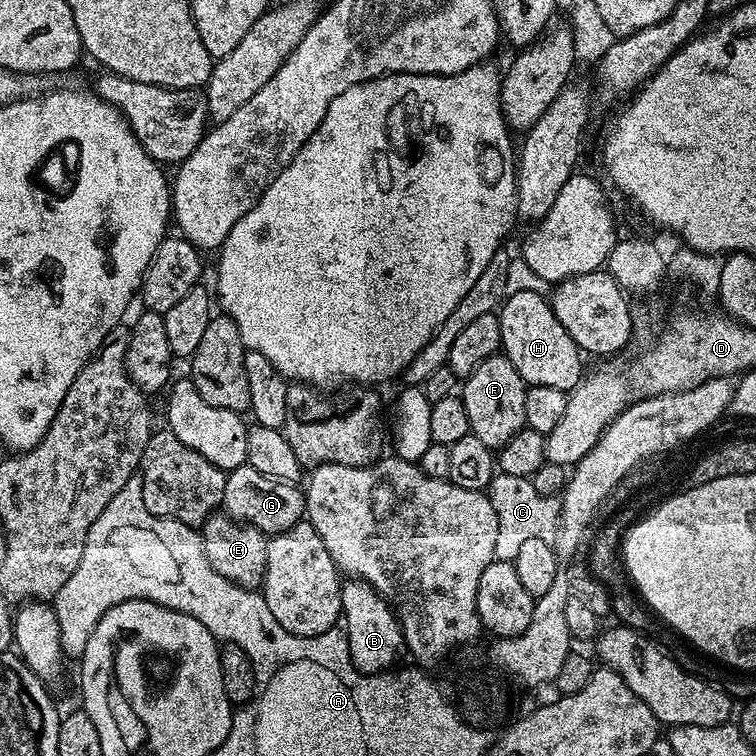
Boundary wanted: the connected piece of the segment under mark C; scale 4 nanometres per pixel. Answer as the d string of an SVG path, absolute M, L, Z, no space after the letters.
M505 472L493 475L486 489L494 514L498 514L498 542L496 559L515 561L518 549L530 538L542 538L552 542L556 539L560 521L560 496L543 496L534 490L531 479L511 476Z

